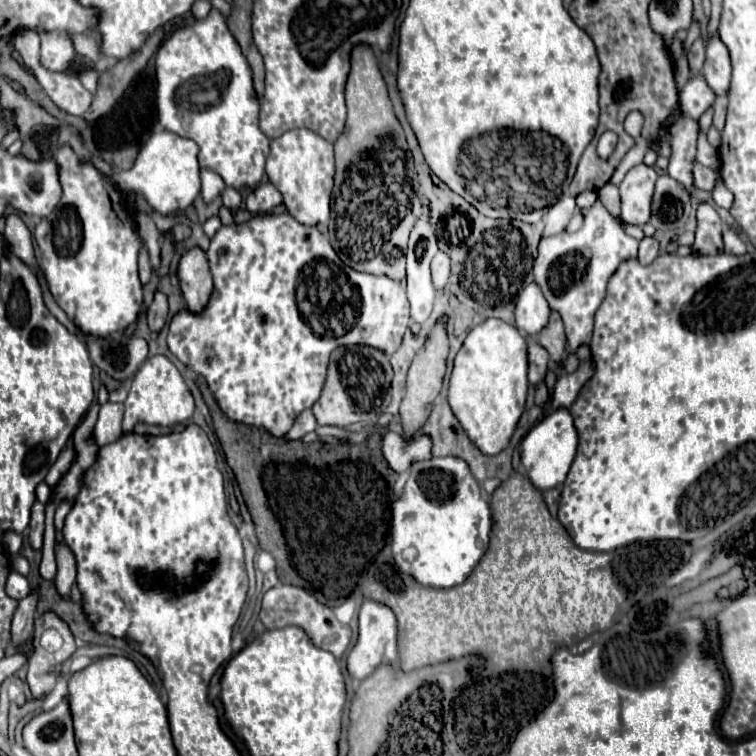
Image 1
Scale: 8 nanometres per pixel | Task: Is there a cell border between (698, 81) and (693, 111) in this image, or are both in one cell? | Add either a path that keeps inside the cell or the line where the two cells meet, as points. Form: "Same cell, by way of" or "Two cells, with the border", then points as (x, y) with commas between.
Same cell, by way of (689, 105)

